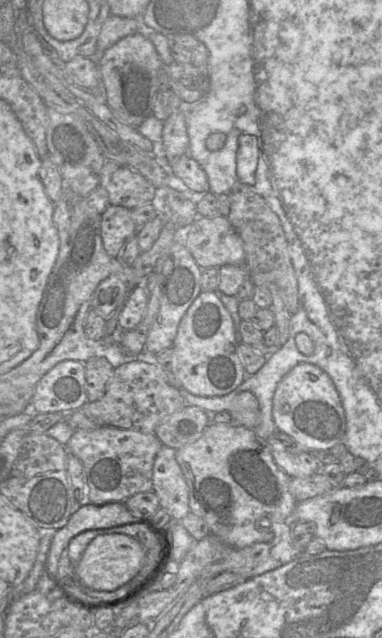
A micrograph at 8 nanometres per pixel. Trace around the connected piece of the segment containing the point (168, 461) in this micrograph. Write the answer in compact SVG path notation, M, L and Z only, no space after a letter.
M162 446L153 464L153 491L160 508L172 519L181 521L189 512L189 489L176 460L176 450Z

